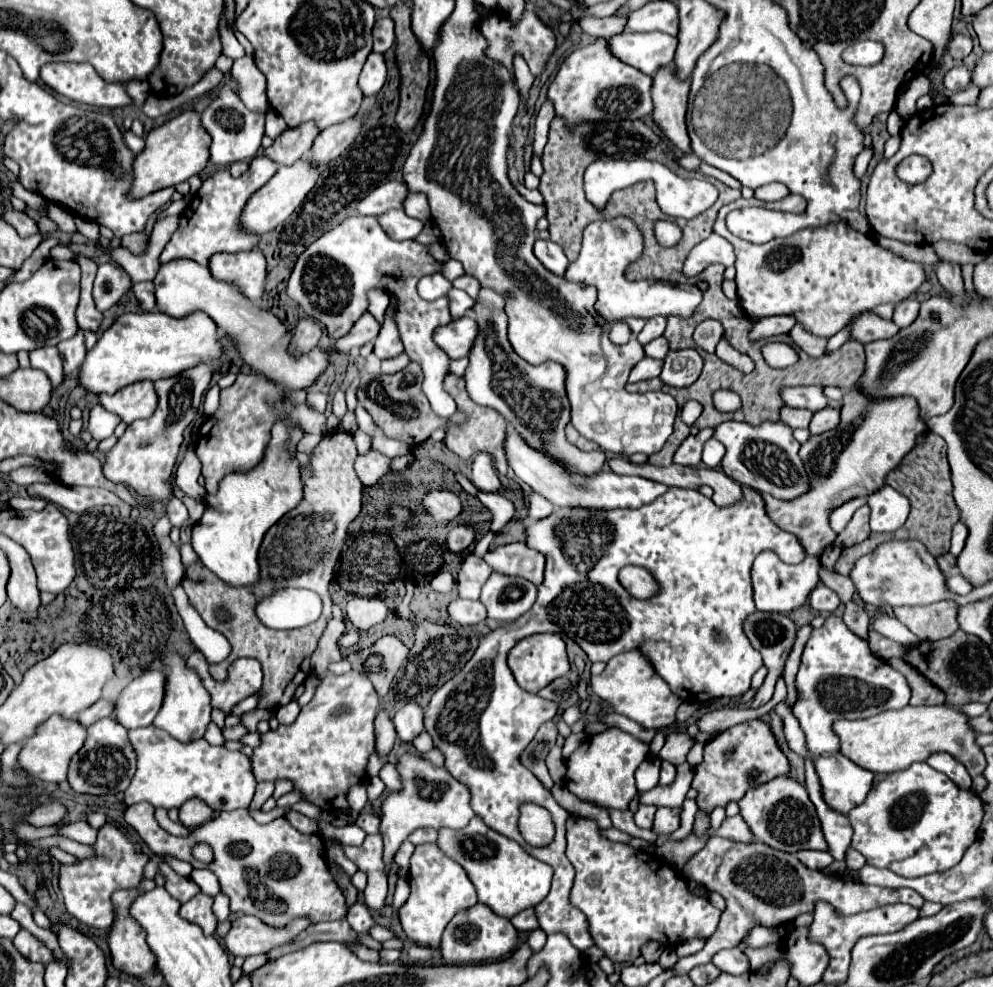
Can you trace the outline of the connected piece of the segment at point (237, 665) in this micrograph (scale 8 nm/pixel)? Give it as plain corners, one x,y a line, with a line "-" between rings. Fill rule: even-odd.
192,653
186,661
186,665
198,673
202,685
210,693
212,709
220,709
224,715
230,715
242,699
258,693
262,687
262,669
256,659
236,659
228,667
228,677
224,681
214,681
210,677
202,653

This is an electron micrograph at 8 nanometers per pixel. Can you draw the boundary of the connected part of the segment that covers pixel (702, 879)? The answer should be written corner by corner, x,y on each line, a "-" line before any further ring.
710,837
708,845
696,853
696,881
706,889
718,891
726,899
718,929
706,941
704,949
696,953
696,965
710,963
720,949
736,947
756,923
774,927
796,919
802,913
814,911
818,899
828,901
842,915
870,911
892,903
906,903
916,909
924,905
924,899
912,889
882,889
876,885
852,883
842,877
828,877
822,871
808,871
794,855
776,851
766,843
742,845
722,837

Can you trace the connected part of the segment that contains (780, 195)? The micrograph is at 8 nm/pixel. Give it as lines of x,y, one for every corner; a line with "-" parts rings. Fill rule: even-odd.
770,183
770,185
758,187
754,191
754,197
760,199
760,201
780,201
780,199
784,199
788,195
790,195
790,191
782,183

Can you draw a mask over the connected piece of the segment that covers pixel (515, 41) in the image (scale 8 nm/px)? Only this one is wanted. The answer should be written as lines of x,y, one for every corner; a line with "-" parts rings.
526,1
524,5
524,11
522,11
522,17
518,23
510,23
510,19
500,13
500,11
490,11
486,13
486,17
478,23
478,31
480,35
486,39
488,47
486,47
486,57
494,59
496,63
500,63
502,67
506,67
512,75
514,75
514,57
516,55
522,55
530,67
530,73
534,77
540,77
546,69
546,63
550,61
554,49
556,49
556,35
552,33
552,29
548,25
544,25
536,11
534,11
534,3
532,1

